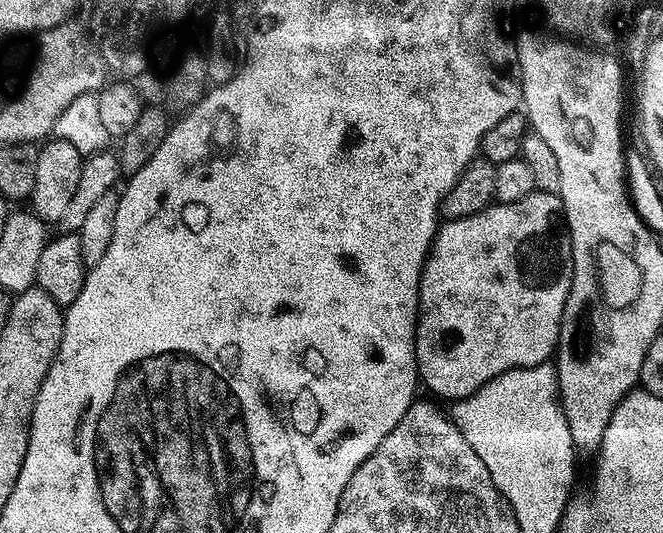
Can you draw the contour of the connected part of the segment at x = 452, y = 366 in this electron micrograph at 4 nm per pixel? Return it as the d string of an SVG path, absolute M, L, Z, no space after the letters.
M537 190L522 198L522 202L493 202L478 214L457 220L444 220L441 223L420 275L420 310L416 313L416 371L423 387L425 384L434 395L441 396L445 402L453 402L474 395L504 371L547 364L553 359L556 344L560 340L560 319L566 306L566 294L572 281L572 243L568 237L568 225L564 223L563 211L564 203L560 201L559 195Z

